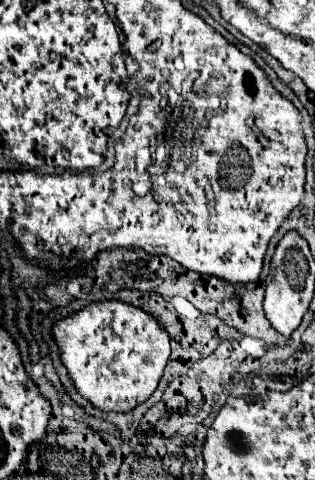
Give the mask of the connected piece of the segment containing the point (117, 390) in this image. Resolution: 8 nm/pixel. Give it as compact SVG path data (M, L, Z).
M102 300L56 320L52 338L76 392L100 412L130 412L158 388L170 358L170 336L156 316L122 300Z

